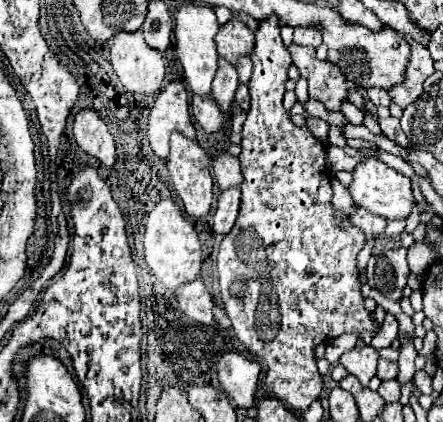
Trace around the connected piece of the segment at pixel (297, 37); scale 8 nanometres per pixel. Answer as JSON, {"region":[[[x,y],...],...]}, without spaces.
{"region":[[[294,29],[294,43],[296,45],[310,45],[316,49],[322,43],[320,29]]]}

